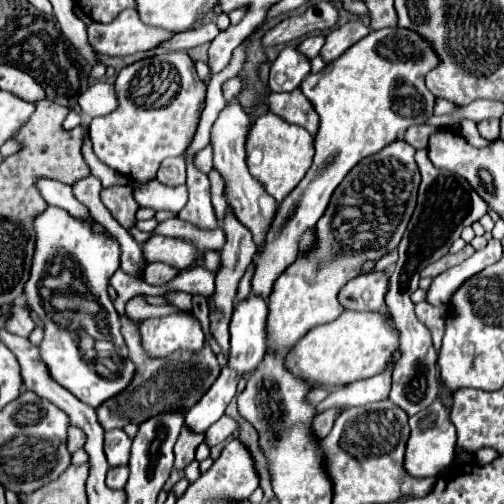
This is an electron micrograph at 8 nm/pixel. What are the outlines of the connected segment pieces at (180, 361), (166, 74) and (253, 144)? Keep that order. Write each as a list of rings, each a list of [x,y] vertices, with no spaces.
[[[122,318],[122,336],[130,350],[130,358],[136,364],[136,376],[128,386],[128,390],[96,408],[98,420],[104,430],[124,428],[126,424],[142,424],[144,420],[148,420],[148,416],[156,416],[168,410],[188,412],[196,402],[200,402],[200,398],[208,392],[208,388],[220,374],[216,354],[210,350],[208,344],[200,352],[192,352],[190,356],[166,356],[166,358],[148,356],[140,346],[140,332],[136,332],[136,324],[140,322]]]
[[[162,52],[152,58],[138,60],[126,66],[116,78],[116,94],[120,100],[118,110],[108,116],[94,118],[90,122],[90,138],[94,144],[94,154],[100,162],[114,168],[116,172],[128,176],[130,180],[150,180],[156,176],[158,166],[168,156],[180,156],[188,148],[188,140],[192,140],[192,132],[196,130],[198,108],[206,98],[206,86],[196,76],[194,62],[186,52]]]
[[[266,112],[264,116],[258,116],[248,130],[246,138],[246,162],[256,180],[260,180],[266,188],[266,192],[282,202],[292,188],[304,178],[306,170],[312,164],[314,156],[314,138],[300,126],[292,126],[284,122],[280,116]]]

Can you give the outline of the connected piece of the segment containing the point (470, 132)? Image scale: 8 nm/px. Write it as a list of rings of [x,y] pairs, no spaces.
[[[464,120],[464,128],[460,128],[460,134],[462,134],[472,146],[476,146],[476,148],[484,148],[484,146],[490,144],[488,140],[484,140],[484,138],[478,134],[476,124],[470,122],[470,120]]]

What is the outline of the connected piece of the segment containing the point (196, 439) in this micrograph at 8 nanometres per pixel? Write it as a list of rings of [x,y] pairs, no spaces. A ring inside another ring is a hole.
[[[184,426],[178,436],[178,442],[174,446],[174,454],[176,454],[174,468],[186,468],[194,460],[194,452],[202,444],[202,440],[204,440],[204,434],[196,436],[190,428]]]

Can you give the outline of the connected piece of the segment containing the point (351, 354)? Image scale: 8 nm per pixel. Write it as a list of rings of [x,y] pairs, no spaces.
[[[346,310],[334,322],[312,328],[290,350],[286,364],[292,374],[314,380],[318,386],[344,386],[384,372],[400,346],[396,324],[384,312],[352,312]]]

